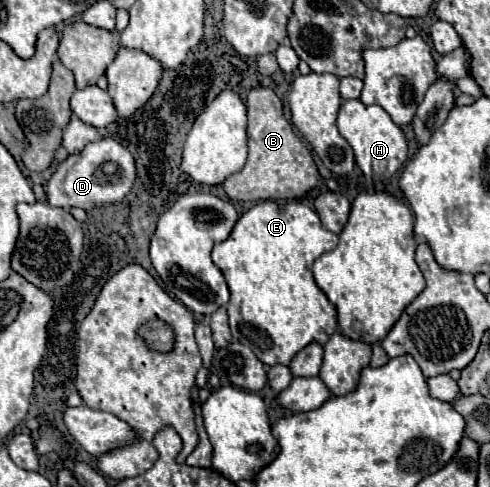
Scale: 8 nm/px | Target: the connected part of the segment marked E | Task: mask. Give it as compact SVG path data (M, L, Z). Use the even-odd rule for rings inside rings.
M265 200L246 211L234 225L226 241L212 249L212 261L226 277L230 291L227 314L232 335L248 345L264 365L288 365L290 359L310 343L324 345L338 329L336 309L326 293L316 285L312 263L322 253L338 245L338 235L322 227L314 209L302 202Z

